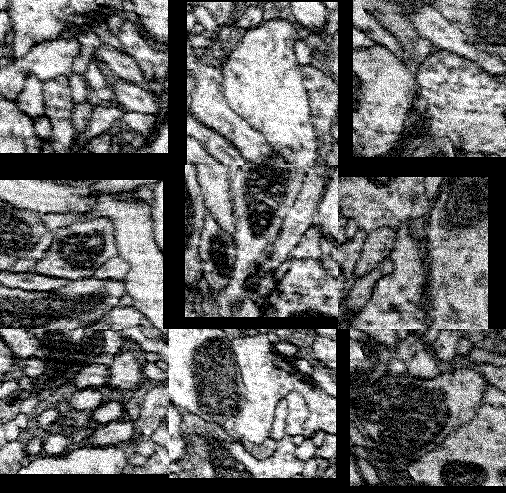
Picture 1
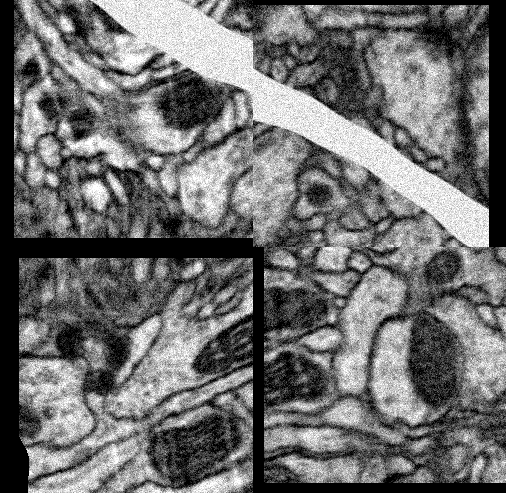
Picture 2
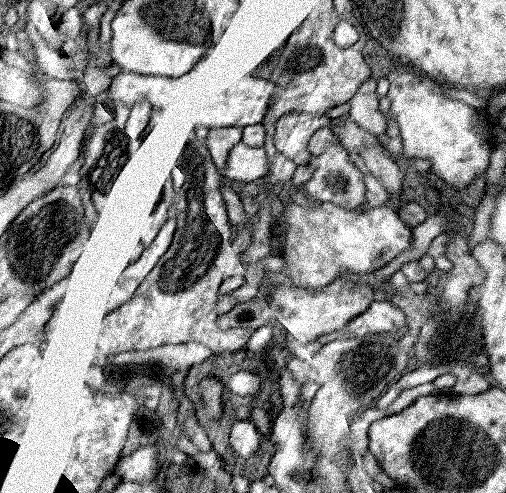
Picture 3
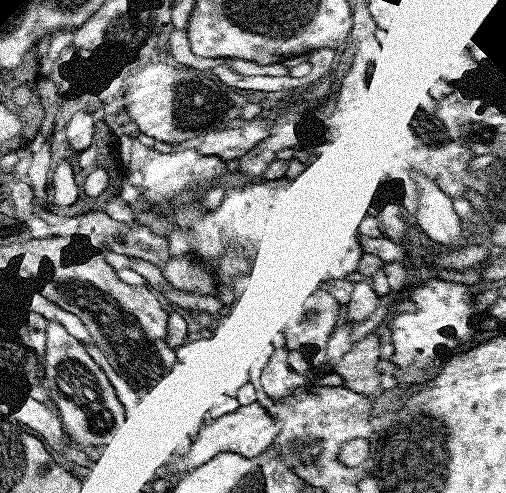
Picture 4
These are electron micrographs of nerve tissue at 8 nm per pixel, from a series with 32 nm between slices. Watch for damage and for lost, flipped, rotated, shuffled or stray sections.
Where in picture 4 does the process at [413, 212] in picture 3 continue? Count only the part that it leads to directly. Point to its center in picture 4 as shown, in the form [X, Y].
[370, 262]

